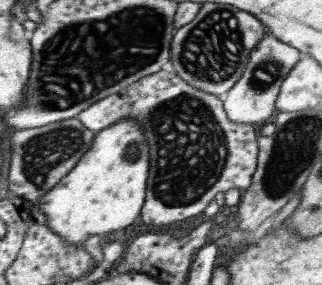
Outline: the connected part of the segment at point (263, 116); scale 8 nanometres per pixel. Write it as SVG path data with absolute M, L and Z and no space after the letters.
M267 31L261 45L258 45L250 55L245 74L224 97L226 112L230 120L241 124L263 123L263 125L273 121L278 113L277 99L281 93L282 84L290 75L290 71L300 62L300 53L297 47L282 42L277 36Z

